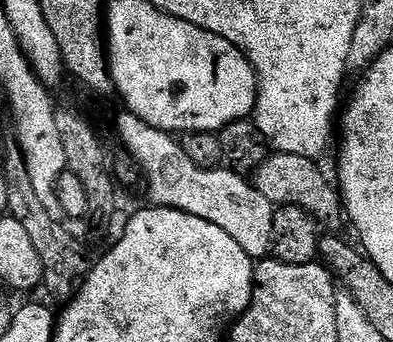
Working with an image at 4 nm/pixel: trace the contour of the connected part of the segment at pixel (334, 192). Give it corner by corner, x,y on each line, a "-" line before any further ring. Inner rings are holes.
276,153
269,156
258,168
254,175
254,184
273,207
293,205
306,211
321,227
332,225
335,221
344,221
346,214
337,186
328,182
328,177
316,166
317,162
310,157
290,155
289,153

